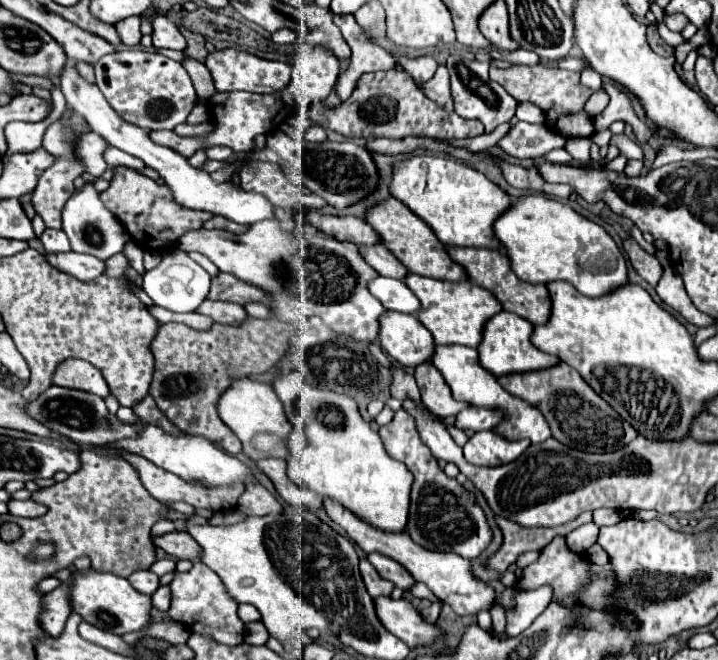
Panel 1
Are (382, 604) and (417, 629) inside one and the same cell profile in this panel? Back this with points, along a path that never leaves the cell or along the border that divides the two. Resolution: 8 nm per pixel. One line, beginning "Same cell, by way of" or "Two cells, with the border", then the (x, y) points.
Same cell, by way of (402, 612)

